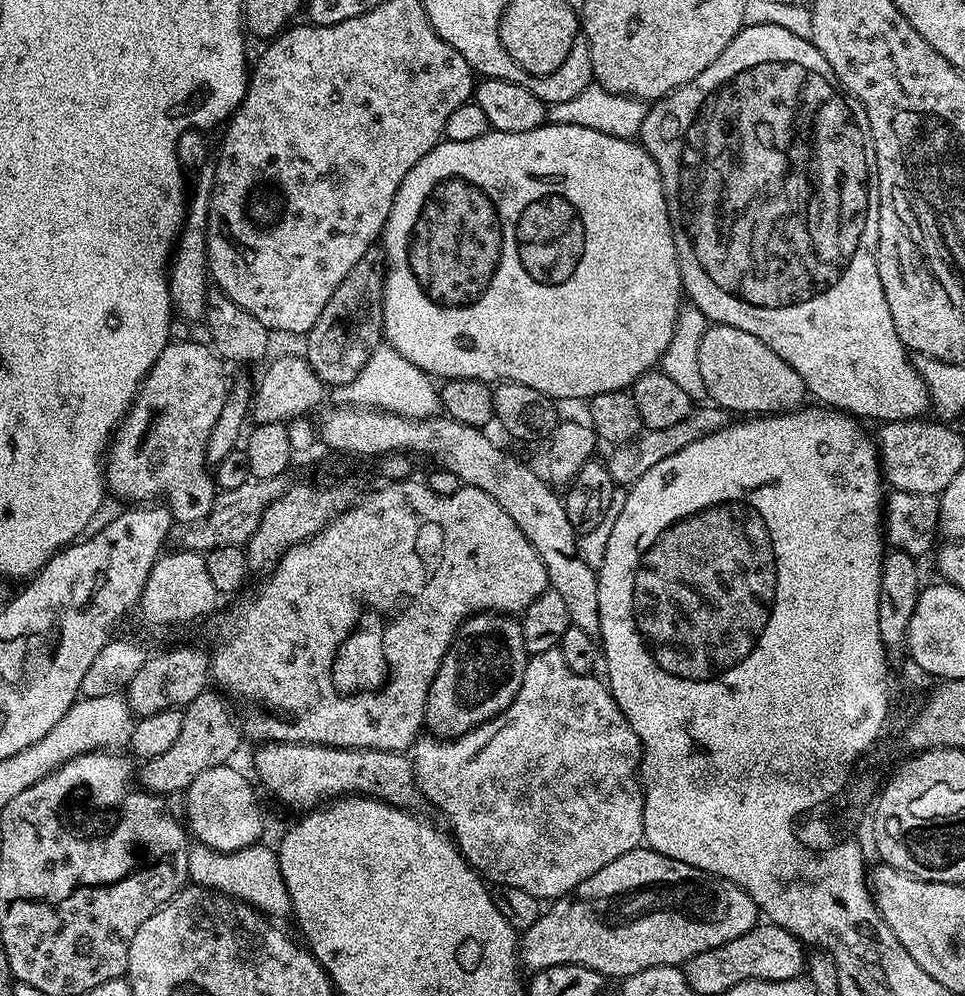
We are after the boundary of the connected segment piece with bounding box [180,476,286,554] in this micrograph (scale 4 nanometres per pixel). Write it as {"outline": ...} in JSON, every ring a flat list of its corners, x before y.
{"outline":[[279,476,269,480,250,478,234,490,221,491,217,495,210,514,206,514,206,518,196,524,189,524,183,529,184,533,181,534,180,540,184,544,181,545,187,551,201,554,209,552,212,548,226,546,227,544,247,545,248,539,252,537,254,530,258,528,258,522,262,518,266,506,270,506,270,502,274,502,280,497,284,493,285,487,285,477]]}

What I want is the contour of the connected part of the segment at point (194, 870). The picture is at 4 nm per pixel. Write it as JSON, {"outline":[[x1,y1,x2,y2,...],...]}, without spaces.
{"outline":[[196,842,188,850,188,880,193,885,202,888,212,888,216,892,224,892,243,904,255,908,257,912,264,913,269,918,280,918,276,916,288,916,292,910,290,894,286,890,286,882,282,878,280,869,280,857,275,851,272,852,264,845,264,842,257,842,246,846,237,852,219,852,213,848,207,848,205,844]]}

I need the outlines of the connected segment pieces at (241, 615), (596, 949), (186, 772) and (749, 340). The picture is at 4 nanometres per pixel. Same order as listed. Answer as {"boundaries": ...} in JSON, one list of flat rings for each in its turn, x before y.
{"boundaries":[[[416,478,388,482,383,486,385,488,370,493,365,500,363,497,346,511,338,513,318,534,286,549,270,574,261,579,265,580,257,586,256,593,249,600,234,605,220,624,216,645,210,648,211,683,225,697,237,696,240,700,253,700,256,704,277,708,282,715,288,716,285,720,279,720,276,716,250,717,246,732,256,742,325,744,331,748,373,748,407,753,424,728,426,698,438,674,438,666,464,621,480,612,523,614,530,602,534,602,538,594,550,587,542,558,536,553,526,534,518,530,514,518,510,518,510,514,506,514,506,510,502,510,502,506,498,506,498,502,490,498,490,494,477,488,461,486,456,493,443,496,434,493,424,482,416,481]],[[647,846,630,850,622,854,622,858,614,858,614,862,602,866,598,874,579,884,570,898,561,898,549,908,552,909,540,915,538,922,526,929,518,940,519,963,525,969,532,968,533,973,550,966,581,964,605,978,623,978,650,966,682,966,694,958,694,954,722,946,746,934,758,923,756,903,746,890,726,878,666,858]],[[205,690,202,694,198,694,198,698,194,698,194,702,184,705,182,711,182,730,178,733,178,738,171,744,170,750,166,750,166,754,158,754,158,758,143,761,138,768,138,784,145,792,154,792,157,794,169,794,172,791,187,790,190,782,194,782,194,778,198,778,198,774,203,774,206,770,210,770,219,764,229,763,233,758,232,755,240,748,240,732,242,736,242,728,236,725,236,720,232,717,232,712,228,709,229,701,225,699,219,691]],[[709,323,698,345,698,367,706,382,707,399,729,414,771,416,794,412,805,403,806,389,794,366,782,362,766,342,738,330,736,324]]]}

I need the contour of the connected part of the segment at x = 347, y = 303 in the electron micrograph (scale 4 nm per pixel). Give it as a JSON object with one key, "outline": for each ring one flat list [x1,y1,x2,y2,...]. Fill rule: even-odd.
{"outline":[[376,246,369,248,368,253,356,263,354,270,350,270,350,274,346,274,346,278,342,278,342,282,338,282,338,290,334,290,330,302,326,302,326,310,322,310,322,314,318,314,318,322,314,322,312,329,307,332,307,362,314,370,314,374,318,374,318,378,326,386,332,387,333,384,333,389,338,390,343,384,354,382,354,378,358,378,362,366,366,366,366,362,370,362,370,354,373,350,381,347,384,330,385,271,386,257,383,251]]}

